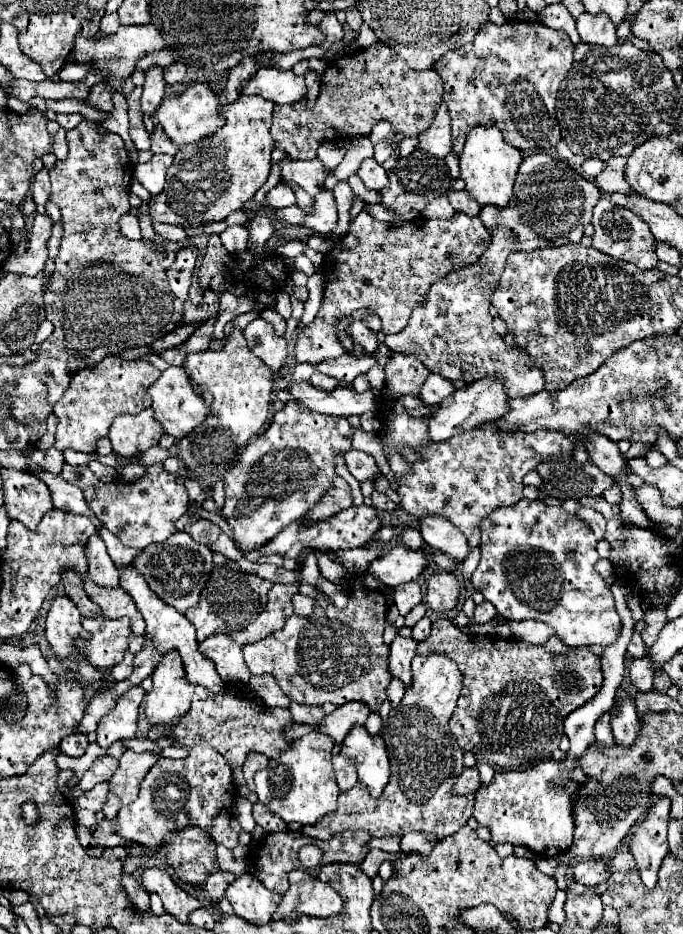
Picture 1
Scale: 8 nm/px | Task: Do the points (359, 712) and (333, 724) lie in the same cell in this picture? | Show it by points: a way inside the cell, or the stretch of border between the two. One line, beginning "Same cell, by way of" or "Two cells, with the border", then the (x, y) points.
Same cell, by way of (346, 718)

